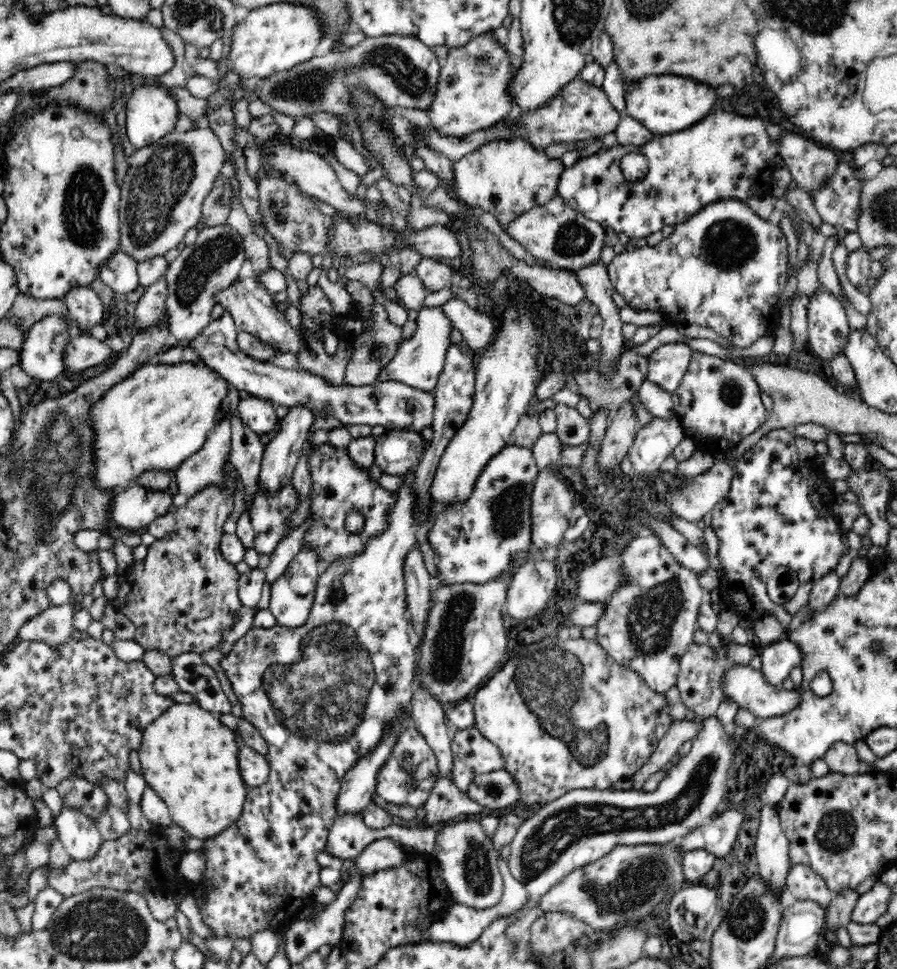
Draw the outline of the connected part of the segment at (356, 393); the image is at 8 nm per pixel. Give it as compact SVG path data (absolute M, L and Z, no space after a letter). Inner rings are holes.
M227 312L196 336L184 343L199 356L200 362L217 372L243 395L270 401L275 406L301 406L317 415L327 412L342 425L383 426L387 430L408 429L421 432L433 422L435 396L432 392L418 390L412 385L396 380L378 381L373 385L352 386L348 383L332 385L330 381L304 369L284 369L268 361L261 361L240 350L238 330Z

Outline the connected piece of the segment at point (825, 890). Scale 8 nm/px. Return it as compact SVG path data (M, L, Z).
M792 865L787 875L787 892L800 900L811 900L826 907L834 898L836 892L830 890L827 884L816 875L811 868L804 865Z

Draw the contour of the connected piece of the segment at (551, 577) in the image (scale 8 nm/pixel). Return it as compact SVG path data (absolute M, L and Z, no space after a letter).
M553 560L526 562L511 577L504 612L515 620L533 618L546 609L556 590L556 565Z

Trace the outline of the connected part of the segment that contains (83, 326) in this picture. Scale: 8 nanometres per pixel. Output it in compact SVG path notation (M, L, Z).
M90 285L74 286L63 299L70 317L78 323L79 332L90 332L91 327L102 324L104 305Z

